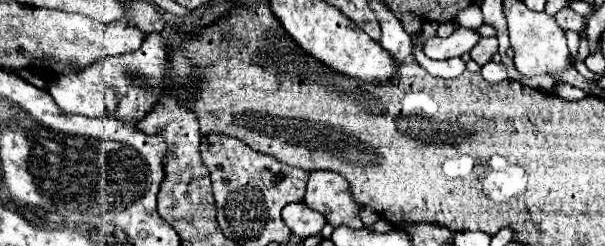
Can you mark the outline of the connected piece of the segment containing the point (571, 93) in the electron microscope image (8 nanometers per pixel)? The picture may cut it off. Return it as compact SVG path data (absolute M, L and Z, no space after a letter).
M560 83L560 85L556 85L552 93L554 93L556 97L564 99L564 101L576 101L576 99L582 99L582 97L588 96L586 91L580 91L578 87L568 85L568 83Z

